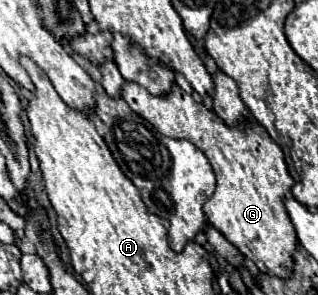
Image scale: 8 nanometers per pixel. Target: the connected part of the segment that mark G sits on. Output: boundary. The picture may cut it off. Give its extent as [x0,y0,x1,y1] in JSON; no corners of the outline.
[124,83,296,279]

